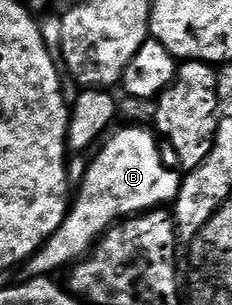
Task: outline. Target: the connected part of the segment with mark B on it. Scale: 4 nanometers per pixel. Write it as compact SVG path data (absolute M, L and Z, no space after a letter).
M124 126L120 131L118 130L99 147L100 155L89 164L88 171L84 174L84 183L80 186L80 195L77 198L75 195L68 215L65 216L58 232L54 232L54 236L47 238L44 245L27 262L23 263L22 271L24 270L23 277L25 279L52 276L55 275L55 270L60 270L63 266L71 267L80 259L87 258L92 247L99 242L100 237L117 222L175 203L176 197L180 194L182 174L179 169L171 170L164 163L164 158L160 155L161 143L158 141L157 135L149 127L148 131L144 126Z

